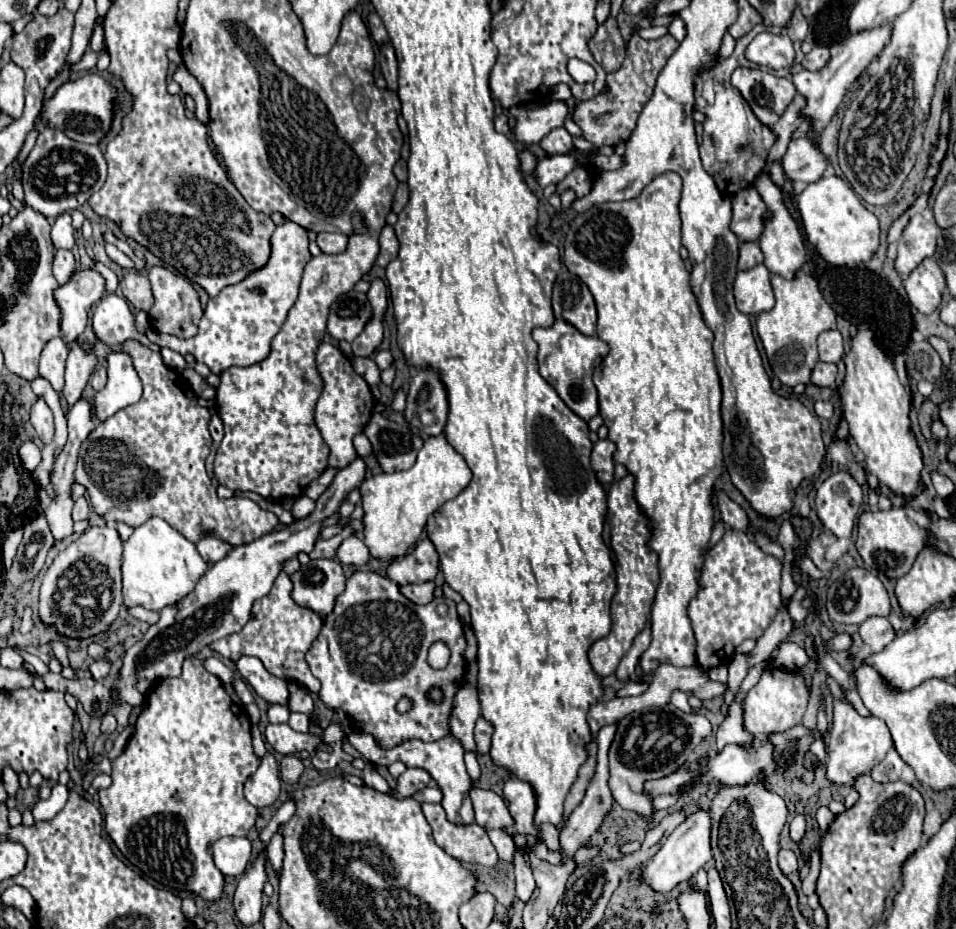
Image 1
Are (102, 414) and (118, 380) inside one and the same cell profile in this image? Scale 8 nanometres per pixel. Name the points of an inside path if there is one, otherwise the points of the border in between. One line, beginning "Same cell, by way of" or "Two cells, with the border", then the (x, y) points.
Same cell, by way of (111, 396)

